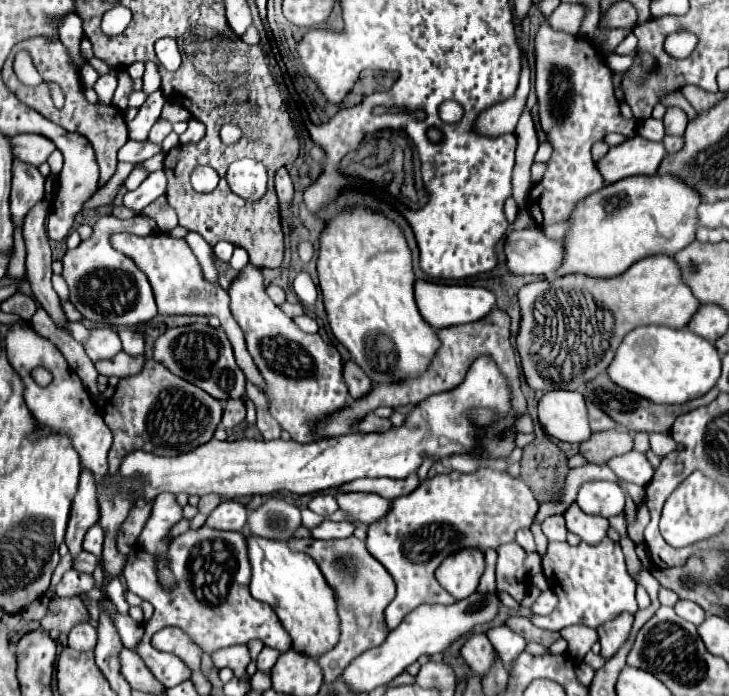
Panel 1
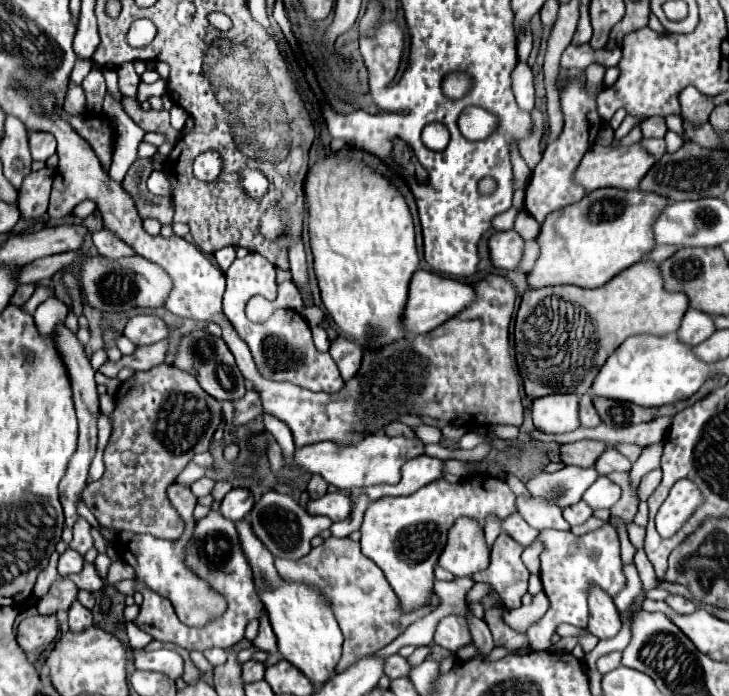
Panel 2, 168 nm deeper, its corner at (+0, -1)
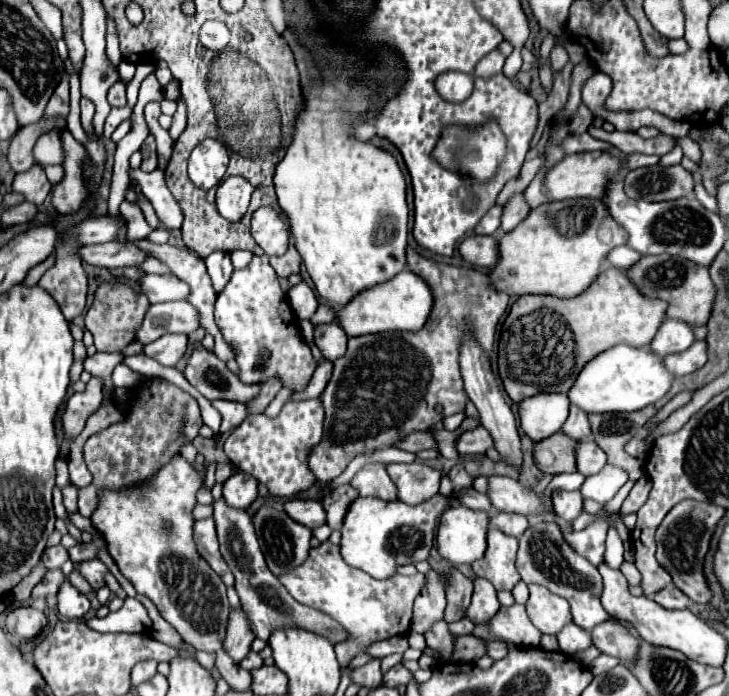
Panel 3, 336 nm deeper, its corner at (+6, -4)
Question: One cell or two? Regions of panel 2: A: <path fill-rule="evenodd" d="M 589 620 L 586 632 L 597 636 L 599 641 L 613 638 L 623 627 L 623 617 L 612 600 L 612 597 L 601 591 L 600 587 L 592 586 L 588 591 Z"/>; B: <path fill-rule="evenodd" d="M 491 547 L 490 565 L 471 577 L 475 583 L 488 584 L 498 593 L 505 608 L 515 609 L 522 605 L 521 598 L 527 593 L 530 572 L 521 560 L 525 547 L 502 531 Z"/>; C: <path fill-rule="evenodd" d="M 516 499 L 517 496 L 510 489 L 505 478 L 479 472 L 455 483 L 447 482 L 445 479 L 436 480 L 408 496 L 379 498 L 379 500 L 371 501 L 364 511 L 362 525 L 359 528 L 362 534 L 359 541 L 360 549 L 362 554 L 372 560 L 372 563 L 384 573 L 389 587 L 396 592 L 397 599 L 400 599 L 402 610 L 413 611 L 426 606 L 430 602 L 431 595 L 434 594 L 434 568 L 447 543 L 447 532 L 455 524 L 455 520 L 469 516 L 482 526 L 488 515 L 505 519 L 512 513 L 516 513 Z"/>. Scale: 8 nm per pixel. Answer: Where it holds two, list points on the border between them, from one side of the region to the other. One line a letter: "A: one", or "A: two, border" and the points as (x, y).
A: one
B: one
C: one

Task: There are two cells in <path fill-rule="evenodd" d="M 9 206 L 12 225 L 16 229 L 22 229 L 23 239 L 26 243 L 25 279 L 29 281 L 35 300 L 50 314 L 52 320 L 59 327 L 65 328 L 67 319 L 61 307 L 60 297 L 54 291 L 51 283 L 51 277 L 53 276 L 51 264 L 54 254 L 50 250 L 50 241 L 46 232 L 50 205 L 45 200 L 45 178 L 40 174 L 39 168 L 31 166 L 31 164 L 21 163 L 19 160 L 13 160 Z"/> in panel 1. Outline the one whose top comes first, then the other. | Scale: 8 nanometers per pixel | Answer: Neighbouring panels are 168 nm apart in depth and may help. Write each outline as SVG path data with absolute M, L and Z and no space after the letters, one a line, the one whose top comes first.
M13 160L11 195L9 197L10 220L16 229L23 229L24 219L31 207L45 200L45 178L39 168Z
M42 200L41 203L37 203L35 207L31 207L26 219L24 219L24 226L22 229L23 239L26 243L27 257L25 259L26 263L26 277L29 281L31 291L36 301L42 306L43 309L50 314L52 320L59 325L59 327L66 327L66 317L61 307L60 297L54 291L51 277L53 276L53 271L51 269L51 264L53 263L54 254L51 252L50 241L48 234L46 232L47 216L49 216L49 203L47 200Z

